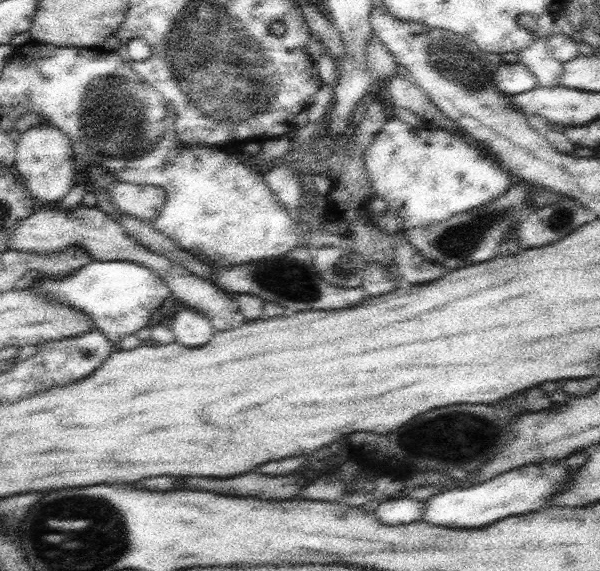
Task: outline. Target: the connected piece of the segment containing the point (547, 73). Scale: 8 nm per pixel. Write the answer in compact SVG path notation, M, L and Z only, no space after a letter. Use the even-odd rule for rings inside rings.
M552 29L549 35L538 39L523 51L520 51L519 62L525 64L530 72L535 75L538 87L553 88L559 86L561 62L553 55L548 44L553 31L555 29Z

